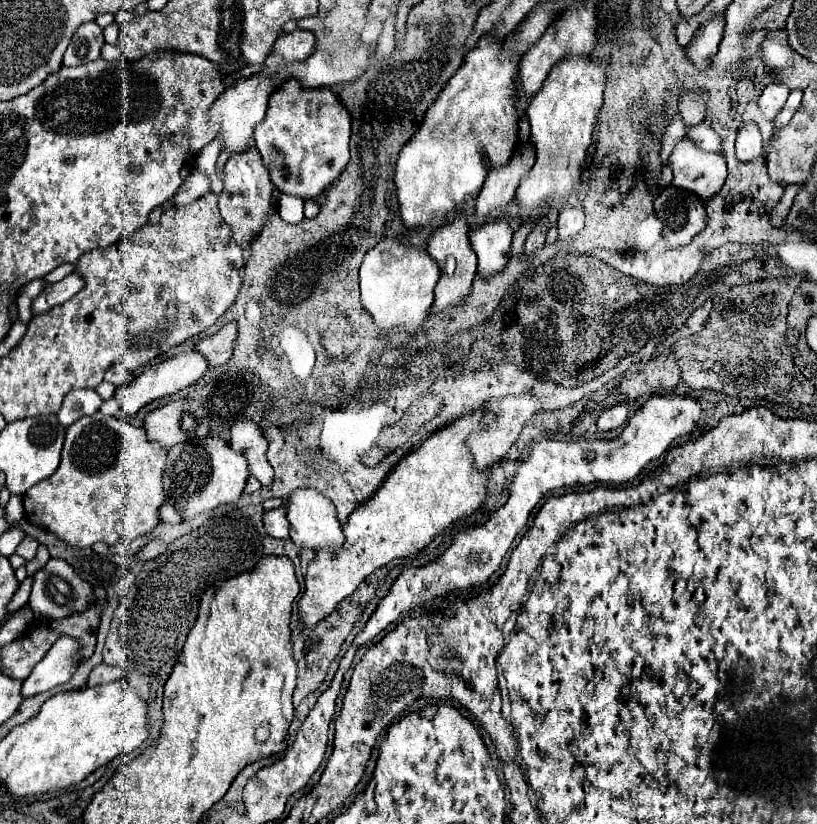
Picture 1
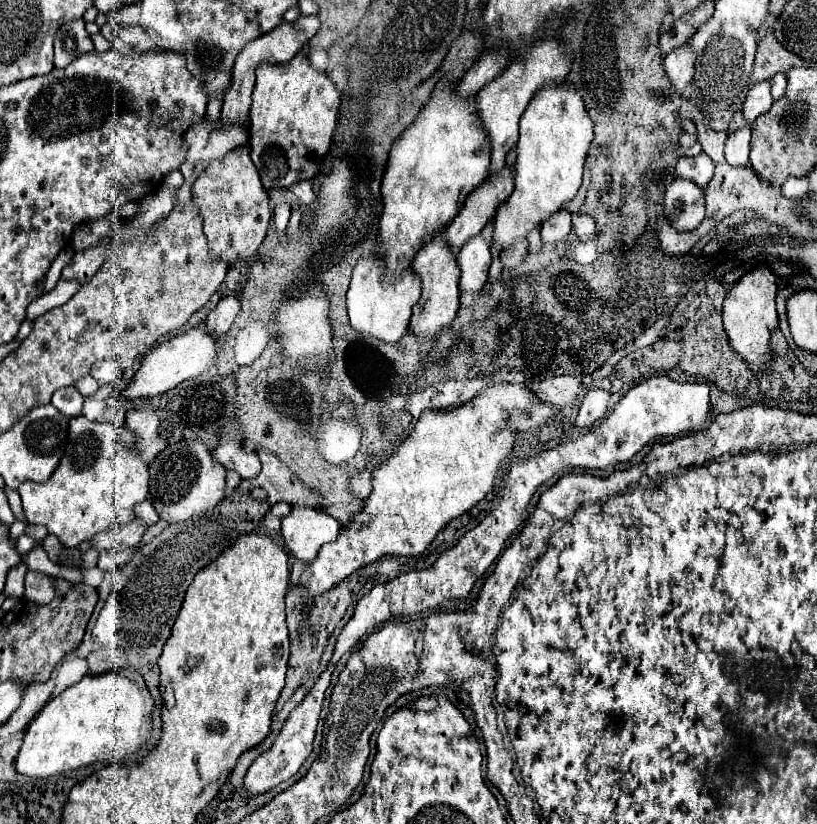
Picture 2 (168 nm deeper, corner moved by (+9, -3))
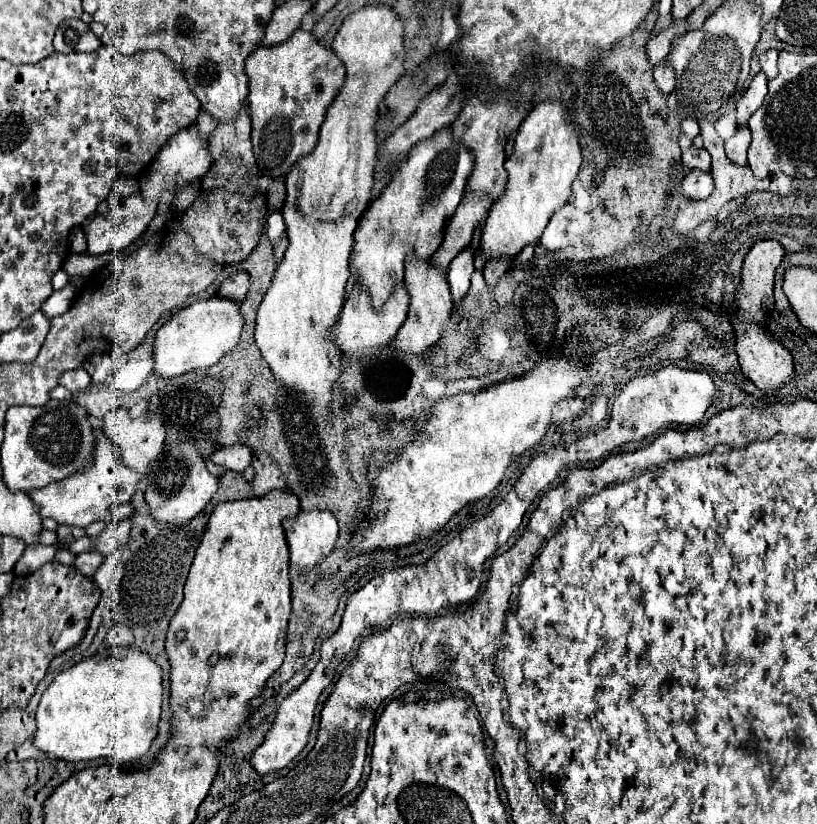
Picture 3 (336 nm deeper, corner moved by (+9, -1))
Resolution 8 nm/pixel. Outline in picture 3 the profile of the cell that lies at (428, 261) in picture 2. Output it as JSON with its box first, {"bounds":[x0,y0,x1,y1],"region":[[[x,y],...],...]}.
{"bounds":[393,257,453,355],"region":[[[407,257],[403,283],[409,295],[409,313],[393,339],[393,347],[407,355],[421,355],[427,347],[435,345],[437,337],[441,337],[443,325],[447,323],[453,309],[451,291],[445,275],[437,267],[431,267],[431,261],[415,261],[415,257]]]}

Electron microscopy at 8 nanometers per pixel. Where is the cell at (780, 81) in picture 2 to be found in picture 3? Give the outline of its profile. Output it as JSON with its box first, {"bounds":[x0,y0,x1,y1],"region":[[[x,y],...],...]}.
{"bounds":[759,49,777,79],"region":[[[771,49],[771,51],[761,53],[759,65],[761,65],[761,71],[763,71],[769,79],[775,79],[775,75],[777,75],[777,51]]]}

